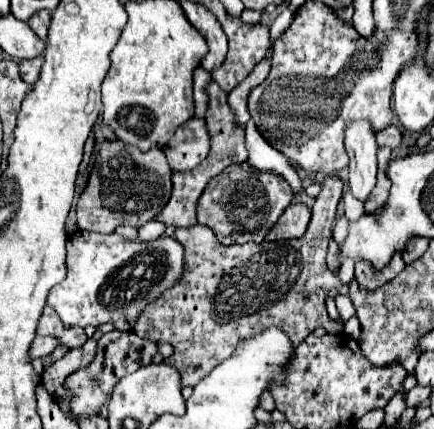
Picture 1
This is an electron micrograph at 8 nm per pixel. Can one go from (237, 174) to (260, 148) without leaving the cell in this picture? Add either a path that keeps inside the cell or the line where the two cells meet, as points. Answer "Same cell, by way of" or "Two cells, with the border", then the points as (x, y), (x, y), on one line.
Two cells, with the border (247, 161), (247, 164), (250, 164), (255, 170), (273, 171), (284, 176), (285, 180), (289, 181), (294, 195)

